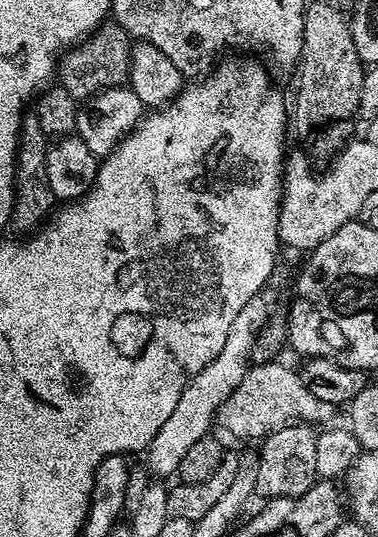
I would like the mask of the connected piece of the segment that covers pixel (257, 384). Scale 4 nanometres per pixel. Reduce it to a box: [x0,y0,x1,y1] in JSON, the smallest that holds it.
[217,362,333,440]

